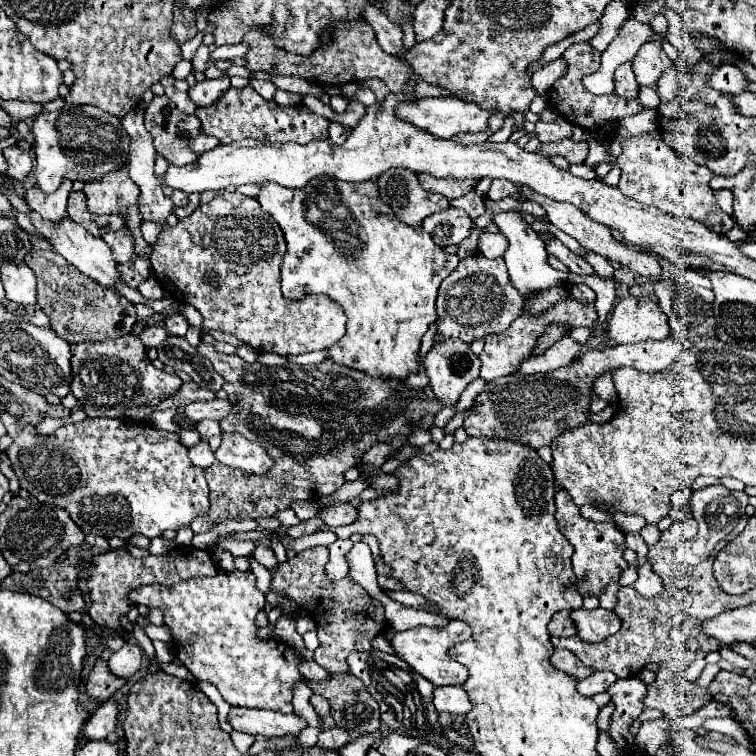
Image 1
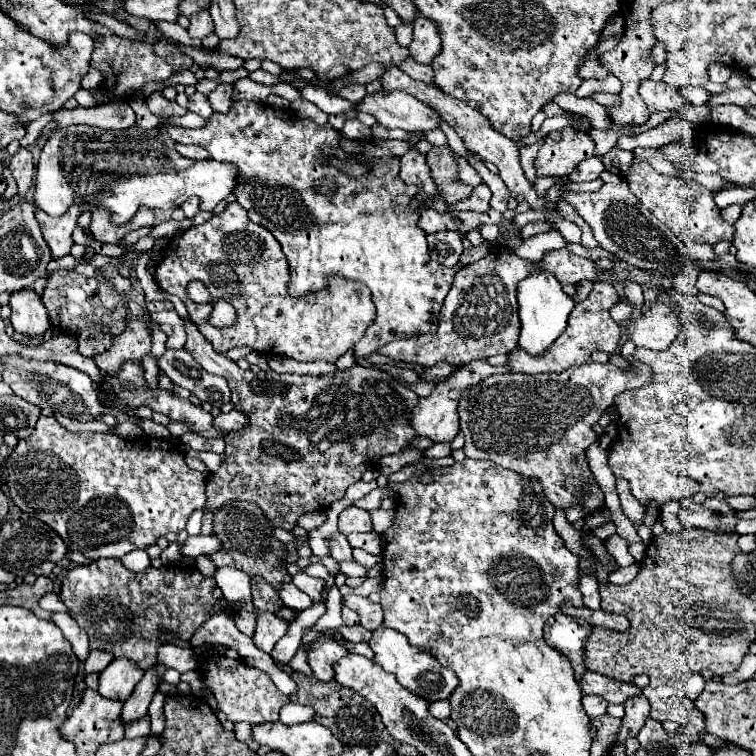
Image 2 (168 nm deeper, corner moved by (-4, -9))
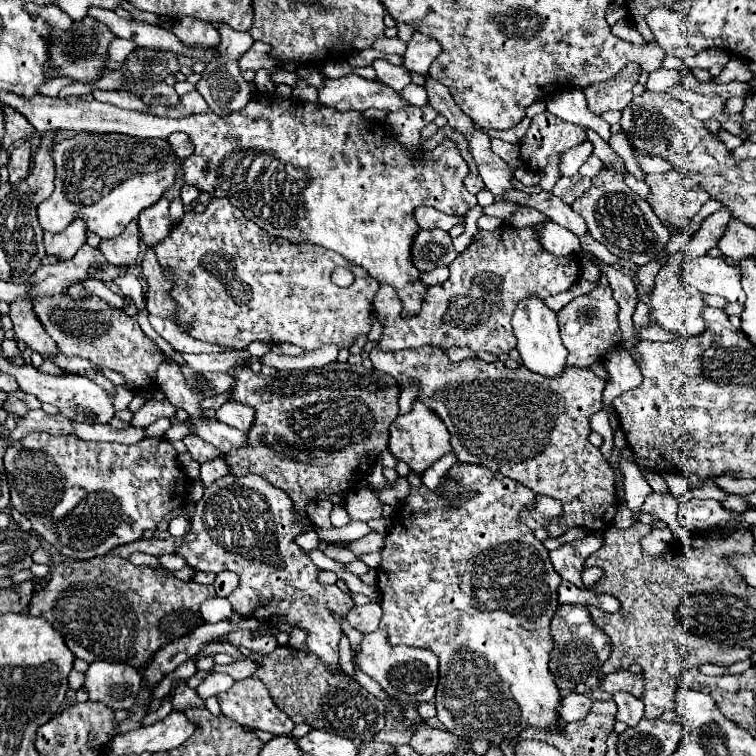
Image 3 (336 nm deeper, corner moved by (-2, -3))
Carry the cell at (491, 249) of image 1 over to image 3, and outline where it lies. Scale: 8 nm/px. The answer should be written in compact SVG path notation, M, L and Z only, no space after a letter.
M543 221L539 229L539 243L547 253L553 255L577 255L581 251L579 237L571 235L565 227L559 227L557 223Z

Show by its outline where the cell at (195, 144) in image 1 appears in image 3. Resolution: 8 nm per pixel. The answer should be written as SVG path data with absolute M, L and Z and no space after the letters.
M173 133L173 135L169 135L169 143L171 143L173 151L175 151L181 159L189 157L191 151L193 151L193 145L191 145L191 141L189 141L189 137L187 137L185 133Z

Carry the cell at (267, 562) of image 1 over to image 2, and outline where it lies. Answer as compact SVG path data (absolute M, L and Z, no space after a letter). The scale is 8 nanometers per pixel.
M293 583L291 585L285 585L285 589L281 589L281 601L287 605L287 607L291 607L291 609L295 609L295 611L303 611L303 609L307 609L307 607L311 607L311 599L303 593L303 591L299 591Z

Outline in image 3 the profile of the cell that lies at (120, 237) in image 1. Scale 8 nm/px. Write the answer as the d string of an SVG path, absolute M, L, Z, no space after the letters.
M161 199L155 205L147 207L139 215L139 231L143 237L143 243L147 247L155 247L165 239L165 235L171 231L173 221L169 217L169 201Z

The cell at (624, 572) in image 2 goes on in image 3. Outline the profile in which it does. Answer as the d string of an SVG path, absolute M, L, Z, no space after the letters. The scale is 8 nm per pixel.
M587 567L585 571L583 571L583 581L585 581L585 585L587 587L591 587L595 581L599 581L601 577L603 577L603 569L601 567Z

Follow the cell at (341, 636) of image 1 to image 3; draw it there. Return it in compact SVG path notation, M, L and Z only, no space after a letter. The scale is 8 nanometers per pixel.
M291 629L289 631L289 647L297 647L297 651L301 649L301 651L307 651L307 645L305 645L305 641L307 641L307 631L299 631L299 629Z

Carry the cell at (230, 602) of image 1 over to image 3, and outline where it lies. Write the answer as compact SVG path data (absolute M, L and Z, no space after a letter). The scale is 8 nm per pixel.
M247 677L247 679L235 681L229 691L217 695L217 701L221 705L221 713L223 715L227 715L227 717L235 719L239 725L247 725L251 729L271 731L273 735L292 735L294 738L303 737L312 729L310 725L304 723L297 724L293 729L293 721L287 719L287 715L283 715L275 707L275 703L273 703L273 699L271 699L265 683L261 683L261 679L255 679L255 677Z

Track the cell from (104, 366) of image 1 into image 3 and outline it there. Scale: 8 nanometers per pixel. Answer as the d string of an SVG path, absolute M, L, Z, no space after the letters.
M189 417L185 421L195 435L199 435L201 439L205 439L207 443L215 445L223 455L231 449L237 449L237 447L243 447L245 441L247 441L247 433L235 429L235 427L229 427L229 425L223 425L219 423L217 419L207 419L207 417Z

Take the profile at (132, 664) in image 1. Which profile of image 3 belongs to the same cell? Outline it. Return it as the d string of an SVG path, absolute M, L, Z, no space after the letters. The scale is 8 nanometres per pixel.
M95 661L87 669L83 687L89 691L91 701L109 705L111 709L129 709L139 695L141 675L137 667L125 663Z

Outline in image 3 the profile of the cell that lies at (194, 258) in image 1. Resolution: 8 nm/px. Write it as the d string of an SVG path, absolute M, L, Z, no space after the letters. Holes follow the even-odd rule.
M213 199L203 213L185 213L185 217L173 225L171 233L155 247L155 253L165 275L173 279L171 295L179 305L177 315L181 321L193 325L189 335L199 341L233 349L245 349L251 341L293 343L307 351L315 351L329 343L345 349L357 337L371 331L373 299L379 291L379 283L371 279L363 267L351 265L335 251L311 243L293 245L287 239L267 235L267 231L233 207L229 199ZM335 267L351 269L355 283L347 289L337 287L331 281L331 271Z

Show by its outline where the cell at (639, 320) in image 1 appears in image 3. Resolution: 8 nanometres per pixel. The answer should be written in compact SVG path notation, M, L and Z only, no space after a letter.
M677 255L669 257L667 267L661 267L657 277L655 277L655 287L651 293L651 319L663 327L669 333L677 333L681 337L691 337L691 335L699 335L705 331L705 323L701 319L701 309L703 309L705 301L703 295L693 289L679 271L679 263L677 263Z

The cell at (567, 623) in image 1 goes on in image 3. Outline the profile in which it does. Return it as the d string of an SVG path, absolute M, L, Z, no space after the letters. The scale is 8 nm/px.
M559 605L551 621L551 635L555 641L555 647L551 651L549 669L553 671L561 693L593 691L601 679L601 665L611 653L611 643L607 635L599 631L591 621L589 609L585 605Z

